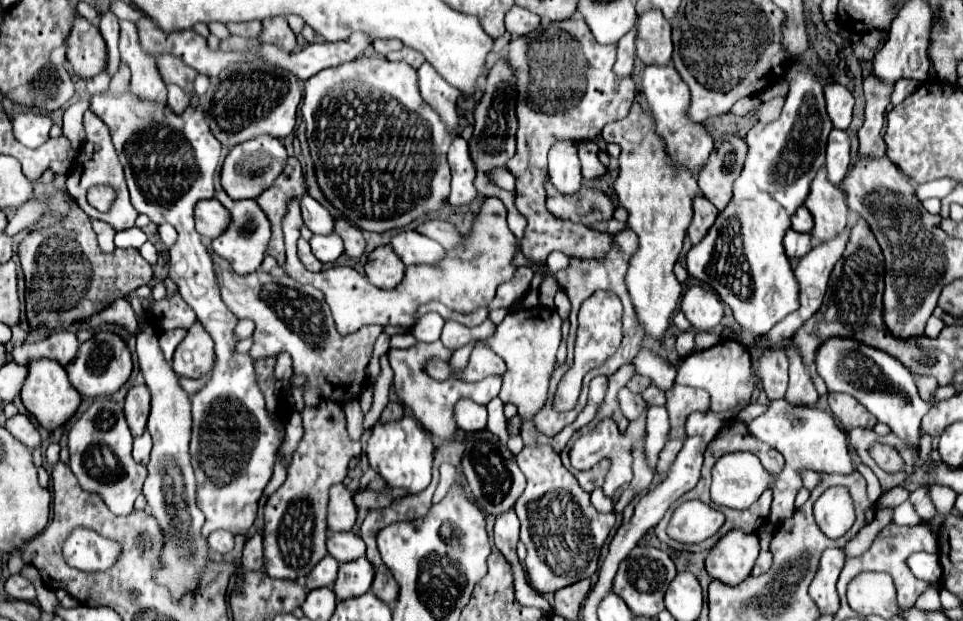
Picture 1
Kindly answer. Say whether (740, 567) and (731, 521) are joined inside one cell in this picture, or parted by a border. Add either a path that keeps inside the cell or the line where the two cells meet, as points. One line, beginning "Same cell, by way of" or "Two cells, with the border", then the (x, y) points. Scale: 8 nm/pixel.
Two cells, with the border (705, 553), (711, 550), (721, 537), (724, 537), (733, 529), (757, 534)

